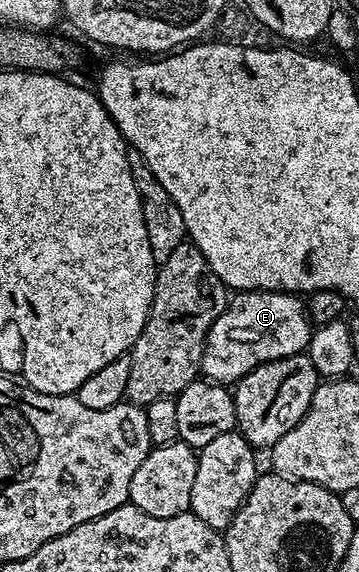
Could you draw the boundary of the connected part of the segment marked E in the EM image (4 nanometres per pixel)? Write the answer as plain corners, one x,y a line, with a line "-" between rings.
268,289
236,292
228,300
226,309
215,320
205,339
202,376
216,383
238,383
246,373
253,371
259,365
269,363
273,359
285,359
289,355
304,352
311,338
312,328
313,322
307,315
306,304
294,293
278,293

